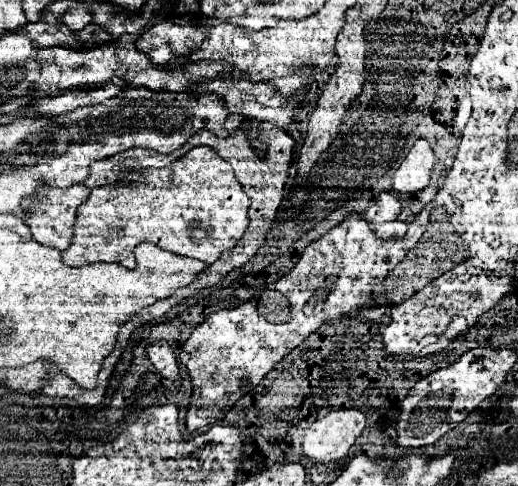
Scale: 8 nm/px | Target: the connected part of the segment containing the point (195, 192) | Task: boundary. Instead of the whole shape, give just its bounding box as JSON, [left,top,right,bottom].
[62,147,250,269]

